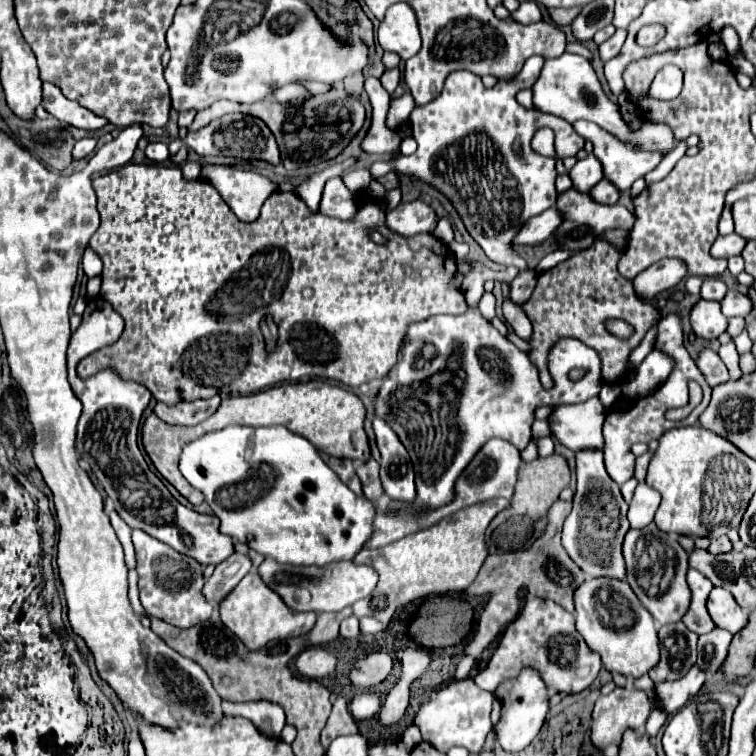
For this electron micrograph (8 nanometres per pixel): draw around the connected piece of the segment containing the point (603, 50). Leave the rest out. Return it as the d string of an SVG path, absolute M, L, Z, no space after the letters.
M617 30L607 42L603 42L599 46L599 56L601 56L603 62L607 62L607 60L611 60L611 58L615 58L619 54L619 50L621 50L621 46L625 42L625 36L627 36L625 30Z

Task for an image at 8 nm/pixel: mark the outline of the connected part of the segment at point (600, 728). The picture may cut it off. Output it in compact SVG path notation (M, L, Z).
M615 688L595 702L591 740L601 750L607 744L619 744L625 728L645 726L651 712L651 700L643 690Z

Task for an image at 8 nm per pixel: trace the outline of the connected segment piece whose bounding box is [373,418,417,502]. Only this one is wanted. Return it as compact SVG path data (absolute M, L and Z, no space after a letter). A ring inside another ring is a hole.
M381 418L373 420L373 430L377 436L377 448L381 452L381 482L385 494L391 500L413 502L417 496L413 480L415 474L405 446Z

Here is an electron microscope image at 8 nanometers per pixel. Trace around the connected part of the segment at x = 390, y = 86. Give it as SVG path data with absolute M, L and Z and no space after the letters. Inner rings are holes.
M398 67L387 69L380 78L382 86L389 94L393 94L400 82L400 70Z

